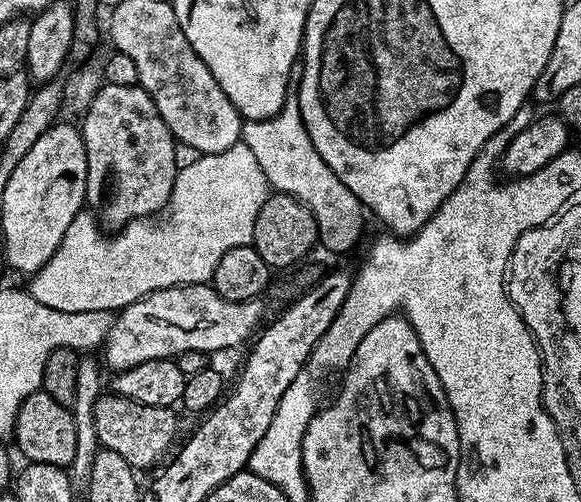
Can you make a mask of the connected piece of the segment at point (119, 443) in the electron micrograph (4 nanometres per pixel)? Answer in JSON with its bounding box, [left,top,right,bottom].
[93,394,179,470]

